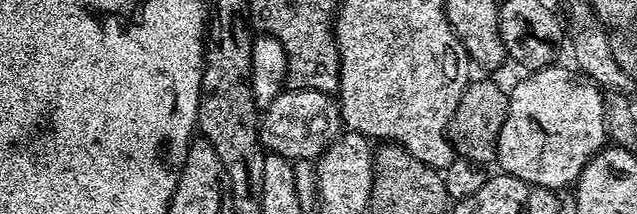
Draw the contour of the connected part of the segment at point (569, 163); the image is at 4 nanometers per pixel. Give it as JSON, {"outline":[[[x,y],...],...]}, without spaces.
{"outline":[[[552,65],[528,74],[523,77],[527,79],[521,80],[515,88],[510,88],[505,125],[501,125],[501,133],[494,146],[498,170],[502,174],[517,177],[531,187],[547,187],[554,192],[558,192],[559,187],[570,188],[583,172],[585,164],[603,150],[609,139],[609,125],[605,121],[600,88],[580,77],[574,70],[566,71],[559,66]]]}

